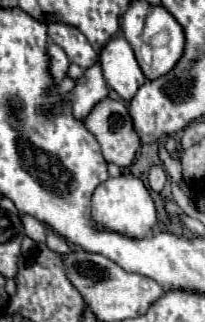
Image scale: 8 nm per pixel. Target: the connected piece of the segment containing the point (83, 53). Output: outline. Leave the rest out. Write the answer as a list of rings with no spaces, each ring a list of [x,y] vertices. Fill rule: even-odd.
[[[49,23],[49,37],[65,49],[69,61],[83,69],[93,65],[93,51],[87,51],[87,39],[79,29],[65,23]]]

